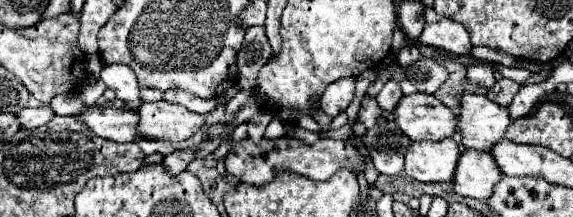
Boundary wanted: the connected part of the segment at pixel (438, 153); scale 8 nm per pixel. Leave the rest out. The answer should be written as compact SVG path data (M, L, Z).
M453 137L443 141L413 141L405 151L405 173L415 181L453 181L459 145Z

